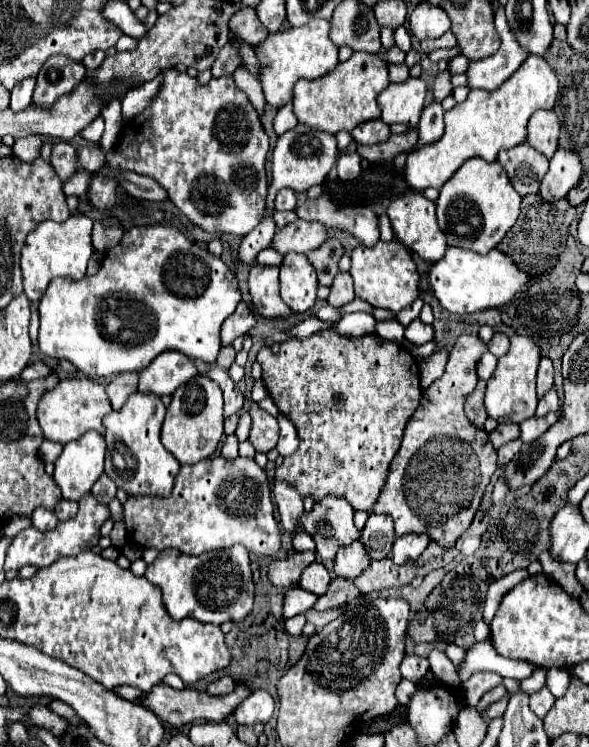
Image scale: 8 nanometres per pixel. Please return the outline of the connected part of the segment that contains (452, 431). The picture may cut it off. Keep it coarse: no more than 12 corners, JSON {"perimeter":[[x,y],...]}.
{"perimeter":[[459,336],[375,504],[451,548],[497,470],[463,414],[487,346]]}

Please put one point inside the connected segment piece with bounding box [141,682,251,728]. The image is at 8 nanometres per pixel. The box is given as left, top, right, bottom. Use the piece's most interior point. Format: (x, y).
(176, 707)

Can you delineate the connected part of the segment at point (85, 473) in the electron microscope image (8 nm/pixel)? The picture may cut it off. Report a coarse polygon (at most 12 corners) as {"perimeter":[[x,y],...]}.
{"perimeter":[[97,432],[65,444],[53,474],[63,498],[79,502],[103,474]]}

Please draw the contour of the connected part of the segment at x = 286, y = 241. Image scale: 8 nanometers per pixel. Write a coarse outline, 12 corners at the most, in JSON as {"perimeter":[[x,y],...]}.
{"perimeter":[[295,220],[273,238],[281,254],[311,252],[329,240],[323,224]]}

